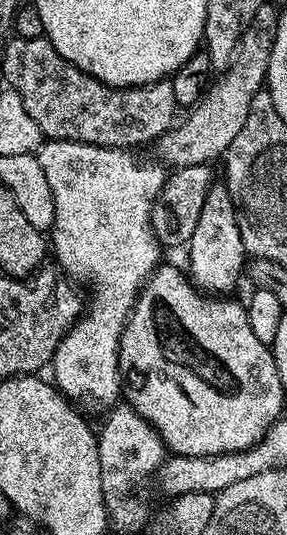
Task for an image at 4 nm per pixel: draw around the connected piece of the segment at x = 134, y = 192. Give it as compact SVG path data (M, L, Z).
M70 139L43 142L36 154L56 201L56 217L52 228L53 254L54 251L58 254L55 255L56 261L71 280L90 286L84 314L62 336L61 345L54 355L52 379L58 390L71 401L91 399L94 403L114 405L124 391L122 366L118 360L122 334L130 319L130 312L134 310L138 292L160 263L160 244L158 236L154 234L152 216L158 195L166 186L168 171L154 163L141 163L134 156L137 154L130 149L97 147L91 143L73 143Z

